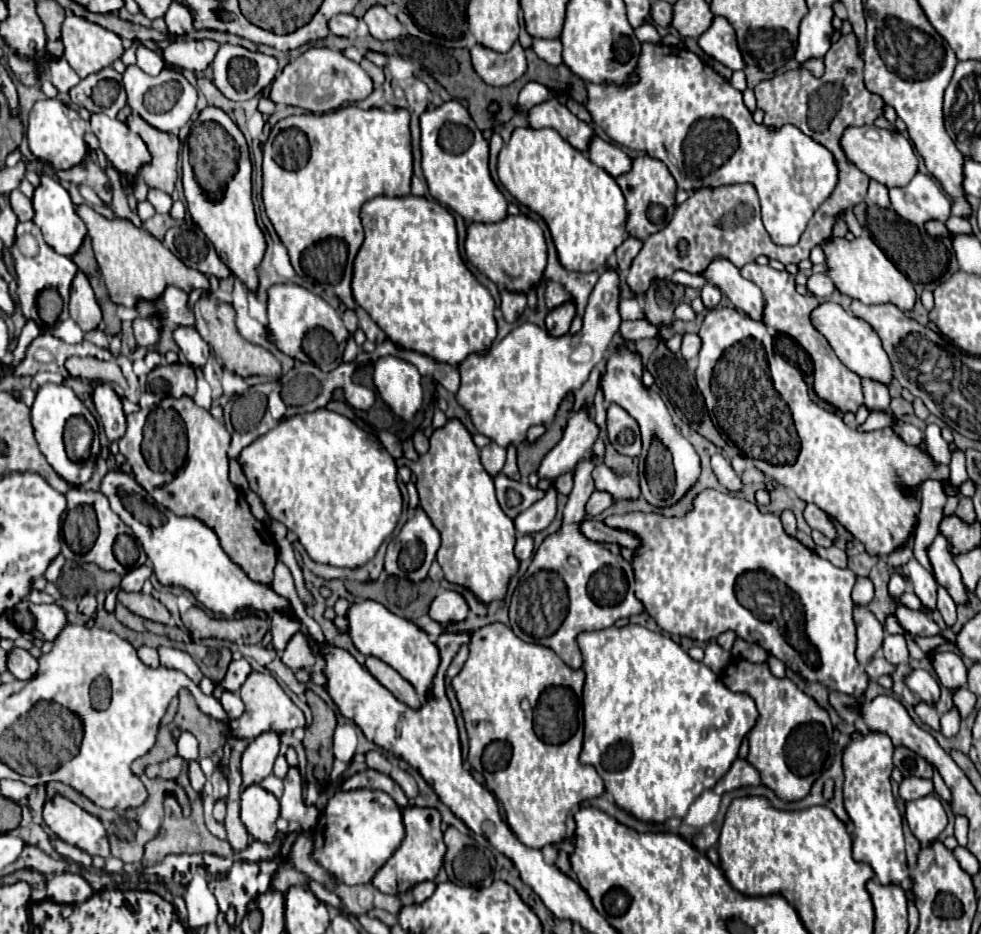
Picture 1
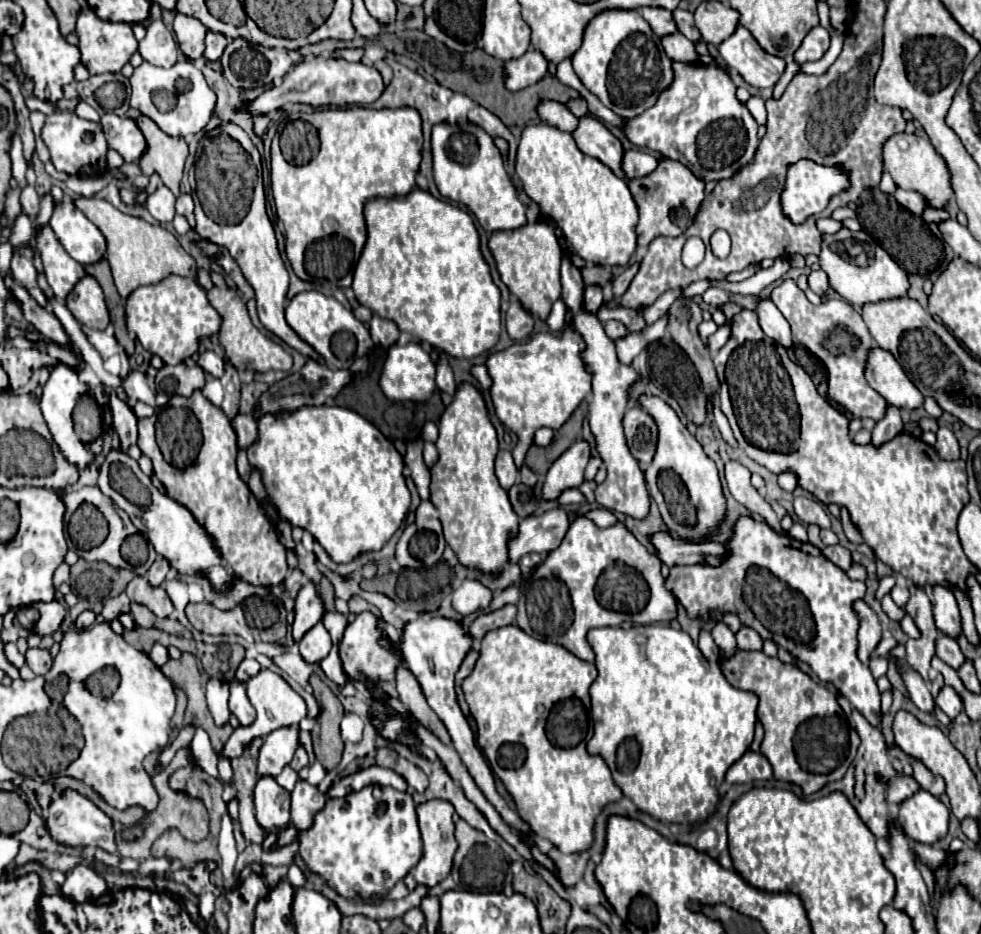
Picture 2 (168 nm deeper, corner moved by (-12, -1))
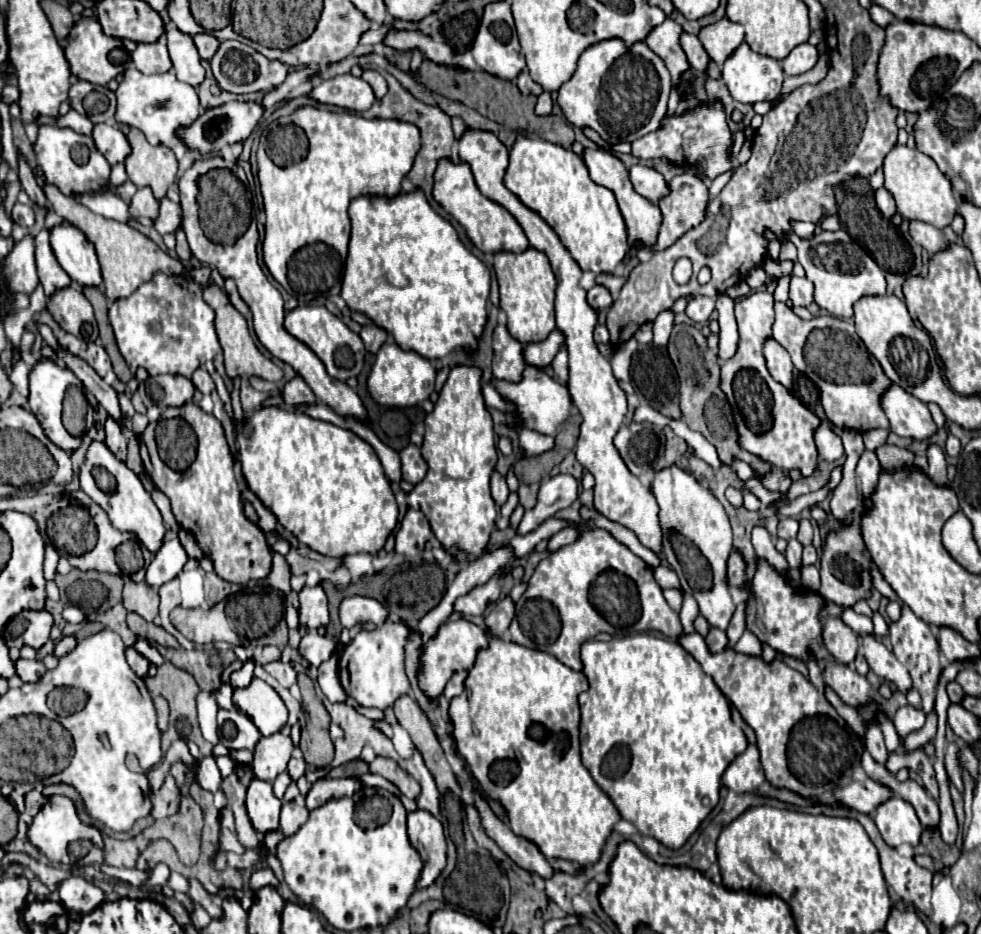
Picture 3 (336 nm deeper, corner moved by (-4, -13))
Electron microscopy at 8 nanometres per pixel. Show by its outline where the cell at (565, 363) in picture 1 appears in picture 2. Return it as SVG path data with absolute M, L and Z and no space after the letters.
M574 330L564 332L564 336L552 336L544 332L534 334L524 342L514 342L510 348L488 358L486 366L492 378L490 396L496 414L502 424L506 424L518 436L518 444L512 450L518 468L524 462L534 432L542 426L558 430L578 408L578 404L590 394L592 376L586 372L580 358L582 350L584 340Z

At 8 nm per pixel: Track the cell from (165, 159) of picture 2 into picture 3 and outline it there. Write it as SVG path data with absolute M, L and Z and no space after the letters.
M130 128L130 134L128 134L128 142L132 146L132 154L128 156L128 160L124 162L126 164L126 174L128 174L128 180L132 184L136 184L138 188L142 186L150 186L156 200L162 200L166 196L166 190L168 186L176 180L176 172L178 172L178 160L174 156L174 152L170 148L164 148L164 146L150 146L148 140L144 138L144 134L138 130L138 128Z

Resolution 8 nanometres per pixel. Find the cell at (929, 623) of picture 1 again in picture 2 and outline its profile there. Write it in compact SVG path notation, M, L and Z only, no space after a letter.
M940 636L938 642L936 642L936 656L940 660L944 660L948 666L952 666L954 670L960 668L960 664L964 664L964 654L958 646L958 642L954 638L948 638L948 636Z

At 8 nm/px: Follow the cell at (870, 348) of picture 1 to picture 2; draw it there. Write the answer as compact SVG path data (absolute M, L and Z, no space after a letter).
M870 350L866 380L888 404L900 410L916 410L924 404L922 392L908 380L900 364L886 350Z

